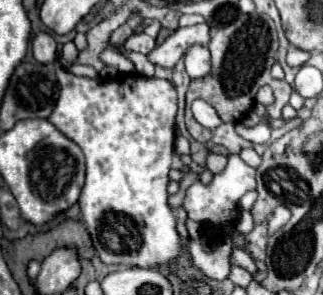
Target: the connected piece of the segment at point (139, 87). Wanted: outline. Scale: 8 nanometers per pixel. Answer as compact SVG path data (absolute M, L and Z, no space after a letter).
M62 68L55 70L59 84L61 84L61 94L59 100L53 108L53 114L47 118L61 134L65 134L69 140L73 140L85 154L87 158L87 180L79 198L81 206L81 220L87 226L87 232L91 236L95 254L101 258L103 264L115 264L115 266L129 266L129 268L163 268L173 272L175 258L181 256L183 246L181 246L181 236L175 228L175 212L169 206L169 194L167 194L167 184L169 184L169 170L171 170L171 156L173 156L173 142L175 142L175 114L177 114L177 92L175 86L169 80L163 78L145 78L141 74L117 74L115 78L85 78L85 76L75 76L71 72L65 72Z

